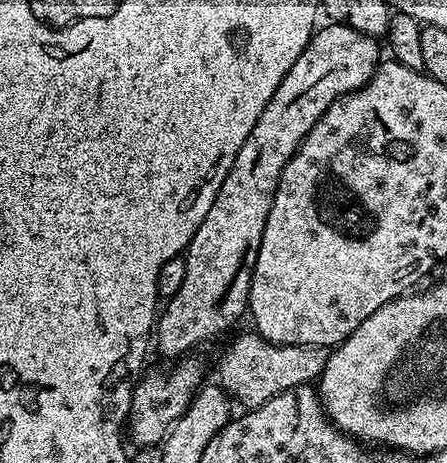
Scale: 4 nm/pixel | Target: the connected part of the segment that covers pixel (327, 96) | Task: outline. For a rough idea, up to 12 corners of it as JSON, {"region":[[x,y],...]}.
{"region":[[314,31],[183,253],[155,325],[169,362],[246,315],[287,162],[380,43]]}

